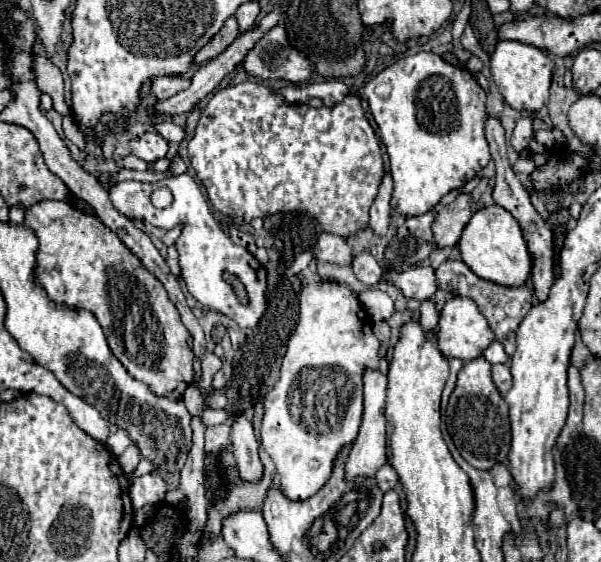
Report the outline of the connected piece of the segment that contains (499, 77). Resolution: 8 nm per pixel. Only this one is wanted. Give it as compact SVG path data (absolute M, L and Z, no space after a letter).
M499 41L495 51L491 53L491 77L495 85L499 83L499 91L507 105L517 111L539 111L549 97L551 77L553 77L553 61L549 55L533 45L521 41Z

